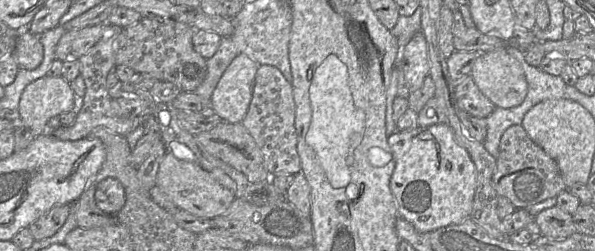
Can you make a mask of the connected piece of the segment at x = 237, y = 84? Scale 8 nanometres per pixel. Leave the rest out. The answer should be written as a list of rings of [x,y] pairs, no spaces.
[[[239,54],[229,64],[215,87],[210,106],[228,123],[241,123],[252,99],[259,64]]]

